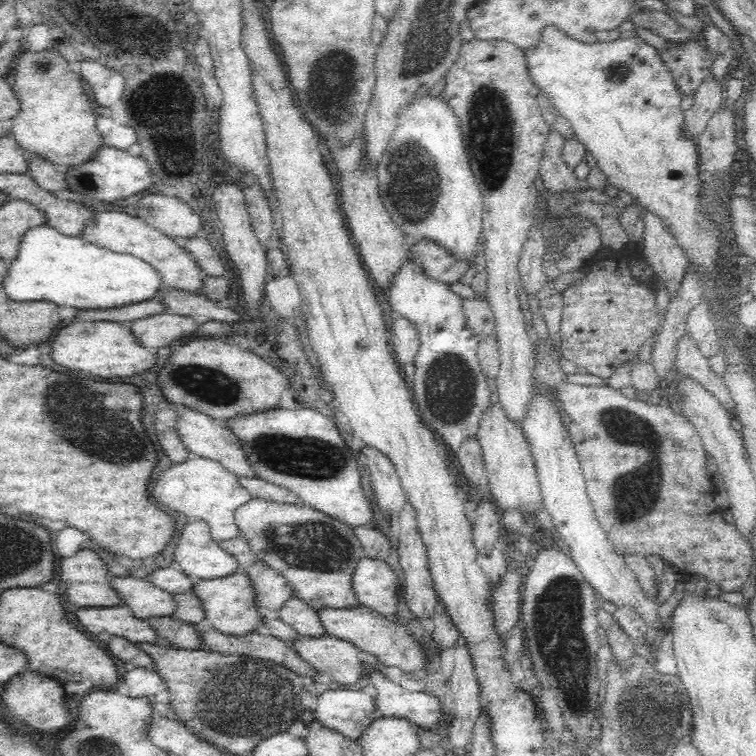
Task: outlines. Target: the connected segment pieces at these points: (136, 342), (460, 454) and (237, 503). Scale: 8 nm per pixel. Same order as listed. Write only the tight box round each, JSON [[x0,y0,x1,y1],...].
[[49,320,160,376],[455,433,487,486],[154,456,254,543]]

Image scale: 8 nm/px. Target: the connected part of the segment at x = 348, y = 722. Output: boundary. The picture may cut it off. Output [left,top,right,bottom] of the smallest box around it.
[315,687,383,739]

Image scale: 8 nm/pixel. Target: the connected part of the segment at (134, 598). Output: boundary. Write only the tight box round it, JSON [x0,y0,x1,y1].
[113,575,180,619]

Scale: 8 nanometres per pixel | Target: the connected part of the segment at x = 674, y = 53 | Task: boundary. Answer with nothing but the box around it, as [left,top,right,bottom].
[660,43,715,95]

